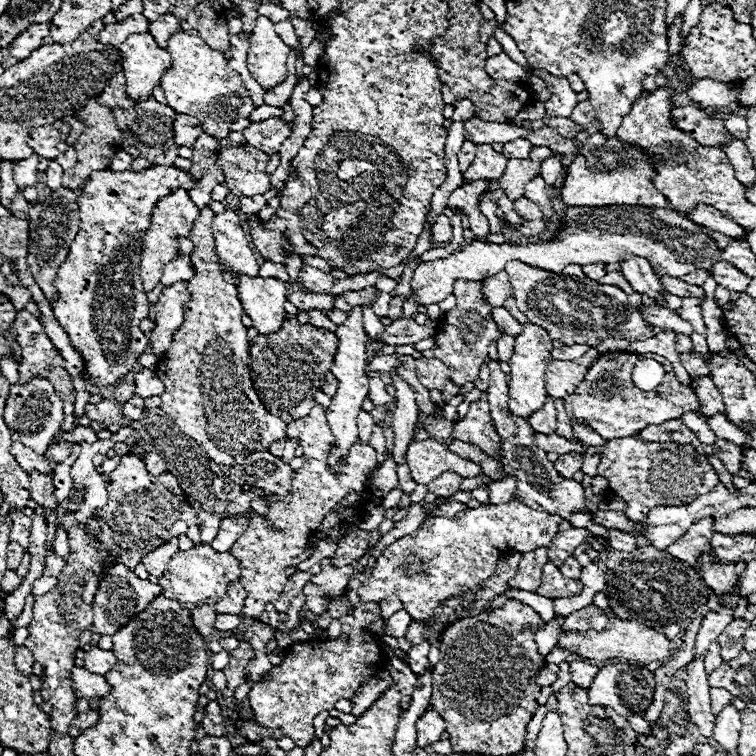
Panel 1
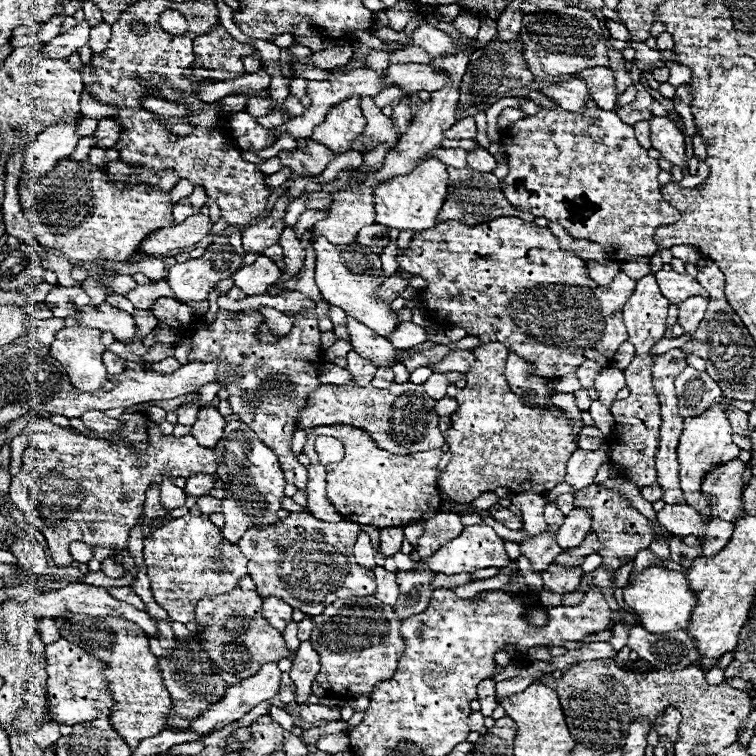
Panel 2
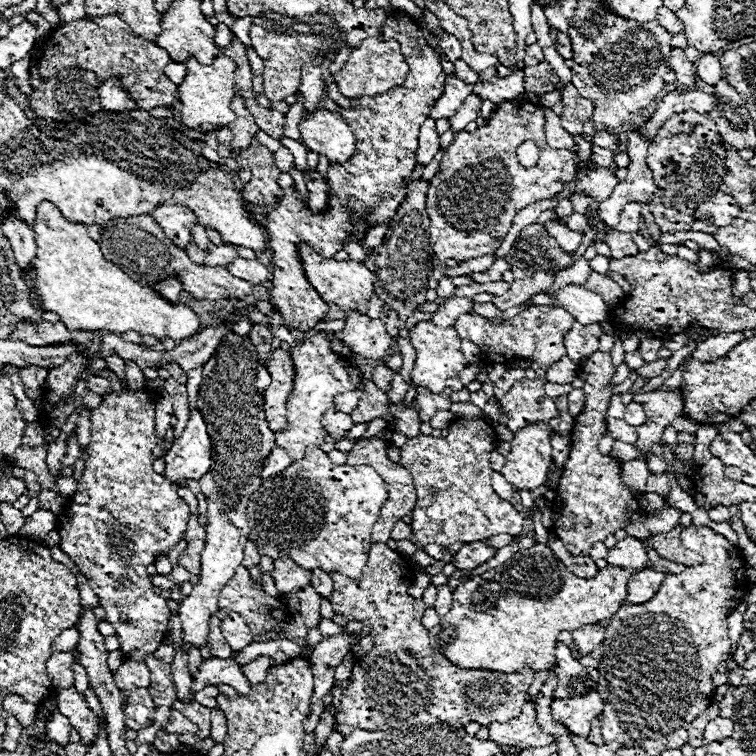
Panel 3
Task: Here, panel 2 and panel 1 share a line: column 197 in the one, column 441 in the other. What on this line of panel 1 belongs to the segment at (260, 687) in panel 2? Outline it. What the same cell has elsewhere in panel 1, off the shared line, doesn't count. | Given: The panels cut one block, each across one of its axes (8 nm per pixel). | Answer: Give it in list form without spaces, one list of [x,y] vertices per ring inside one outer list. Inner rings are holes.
[[[432,706],[422,714],[422,718],[418,720],[416,724],[416,730],[418,730],[418,740],[416,740],[416,746],[420,748],[426,748],[434,742],[440,740],[440,734],[444,732],[444,720],[438,712],[432,710]]]

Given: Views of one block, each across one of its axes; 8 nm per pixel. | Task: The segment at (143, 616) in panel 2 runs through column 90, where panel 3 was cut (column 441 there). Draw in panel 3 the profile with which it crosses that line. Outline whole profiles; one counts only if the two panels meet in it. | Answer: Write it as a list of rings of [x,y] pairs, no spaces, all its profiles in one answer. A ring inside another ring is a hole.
[[[438,586],[438,598],[436,598],[436,604],[434,604],[434,610],[444,616],[448,610],[452,608],[452,588],[450,586]]]

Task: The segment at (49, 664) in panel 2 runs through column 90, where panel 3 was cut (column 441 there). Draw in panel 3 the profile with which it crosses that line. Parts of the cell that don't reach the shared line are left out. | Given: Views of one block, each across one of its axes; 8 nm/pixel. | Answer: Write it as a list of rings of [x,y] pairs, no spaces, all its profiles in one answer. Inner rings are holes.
[[[372,544],[368,564],[364,566],[360,578],[348,578],[348,576],[344,576],[344,574],[340,574],[340,572],[332,572],[330,578],[332,578],[332,596],[330,596],[330,602],[332,602],[332,606],[334,606],[334,612],[340,614],[340,616],[344,616],[348,622],[354,620],[354,622],[360,622],[360,624],[368,626],[368,628],[370,628],[370,638],[372,638],[372,642],[374,642],[372,650],[356,660],[356,664],[354,664],[354,668],[352,668],[352,676],[350,676],[350,680],[348,680],[348,686],[342,690],[340,708],[338,708],[338,714],[336,714],[336,730],[338,730],[344,738],[346,738],[348,734],[352,734],[354,730],[358,730],[358,728],[360,728],[360,730],[390,730],[390,728],[410,728],[410,726],[414,726],[414,724],[424,724],[424,722],[432,724],[432,722],[438,722],[438,720],[440,720],[440,722],[448,722],[448,724],[452,724],[452,726],[464,726],[464,724],[468,724],[468,722],[478,722],[478,724],[482,724],[482,726],[488,726],[490,722],[506,722],[506,720],[512,720],[512,718],[518,718],[518,716],[520,716],[520,710],[522,710],[522,706],[524,706],[524,702],[526,702],[526,694],[528,694],[530,682],[534,680],[534,674],[528,672],[528,670],[526,670],[526,672],[520,672],[520,674],[502,674],[502,672],[486,672],[486,670],[460,670],[458,666],[454,666],[452,662],[448,662],[440,652],[436,654],[434,648],[432,648],[432,644],[430,644],[430,640],[428,640],[428,630],[420,624],[420,618],[422,618],[422,612],[426,610],[426,606],[424,606],[422,600],[416,600],[416,598],[412,598],[412,596],[408,594],[408,588],[410,588],[410,584],[412,584],[412,580],[414,580],[414,574],[412,574],[412,568],[410,568],[410,564],[406,562],[406,558],[404,558],[402,554],[398,554],[396,550],[388,548],[386,544]]]

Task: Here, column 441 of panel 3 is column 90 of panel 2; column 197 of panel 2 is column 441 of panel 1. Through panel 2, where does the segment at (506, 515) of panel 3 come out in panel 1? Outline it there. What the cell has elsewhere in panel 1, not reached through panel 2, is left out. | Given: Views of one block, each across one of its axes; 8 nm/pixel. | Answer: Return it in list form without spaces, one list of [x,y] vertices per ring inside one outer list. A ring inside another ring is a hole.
[[[426,438],[422,442],[412,442],[408,446],[408,466],[412,478],[418,484],[428,484],[432,482],[432,478],[448,470],[456,470],[456,474],[464,478],[480,474],[480,464],[458,456],[456,452],[444,448],[444,442],[432,438]]]

